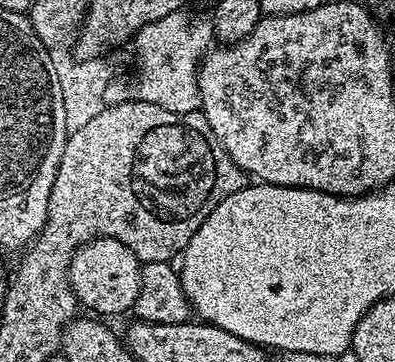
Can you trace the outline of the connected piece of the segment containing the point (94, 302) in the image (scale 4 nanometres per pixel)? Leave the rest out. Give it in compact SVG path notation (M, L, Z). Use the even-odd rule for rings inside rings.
M96 237L77 249L69 258L69 282L73 294L90 314L125 313L137 304L141 290L142 262L119 239Z

